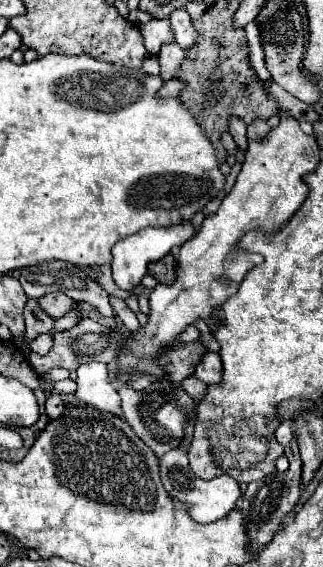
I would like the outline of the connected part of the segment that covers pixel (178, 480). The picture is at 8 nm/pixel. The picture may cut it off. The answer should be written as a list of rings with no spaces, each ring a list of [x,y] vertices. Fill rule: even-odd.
[[[175,448],[171,452],[165,452],[159,458],[159,474],[161,474],[161,482],[163,482],[165,490],[173,498],[191,504],[191,516],[201,524],[207,524],[207,522],[213,522],[213,520],[219,520],[219,518],[227,516],[227,512],[231,512],[235,508],[235,504],[241,496],[239,484],[227,474],[221,474],[213,480],[201,480],[201,478],[193,476],[193,472],[189,468],[189,462],[187,462],[187,450]]]

